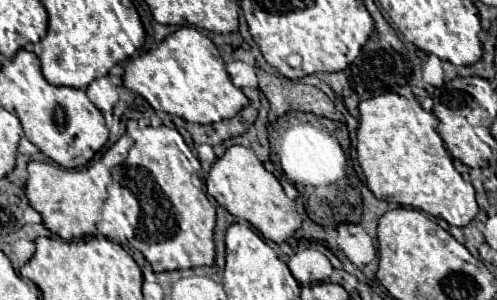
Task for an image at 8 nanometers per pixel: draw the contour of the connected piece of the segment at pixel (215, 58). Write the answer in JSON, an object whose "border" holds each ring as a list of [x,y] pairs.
{"border":[[[194,26],[176,30],[164,38],[156,50],[130,60],[124,66],[122,80],[128,90],[140,94],[150,106],[154,106],[154,110],[164,110],[168,114],[184,118],[186,122],[220,122],[234,118],[244,106],[248,106],[248,98],[242,94],[242,90],[232,86],[224,60],[214,42]]]}

